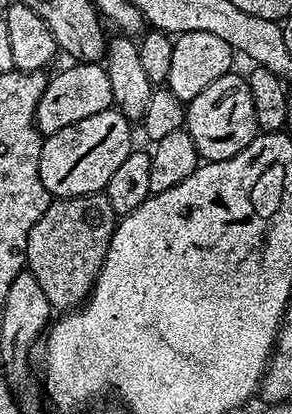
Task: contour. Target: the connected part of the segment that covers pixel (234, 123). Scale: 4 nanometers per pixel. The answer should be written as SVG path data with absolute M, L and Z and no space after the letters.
M244 75L224 76L211 82L203 94L188 101L187 131L191 134L197 155L202 161L229 160L243 151L259 134L248 79Z

